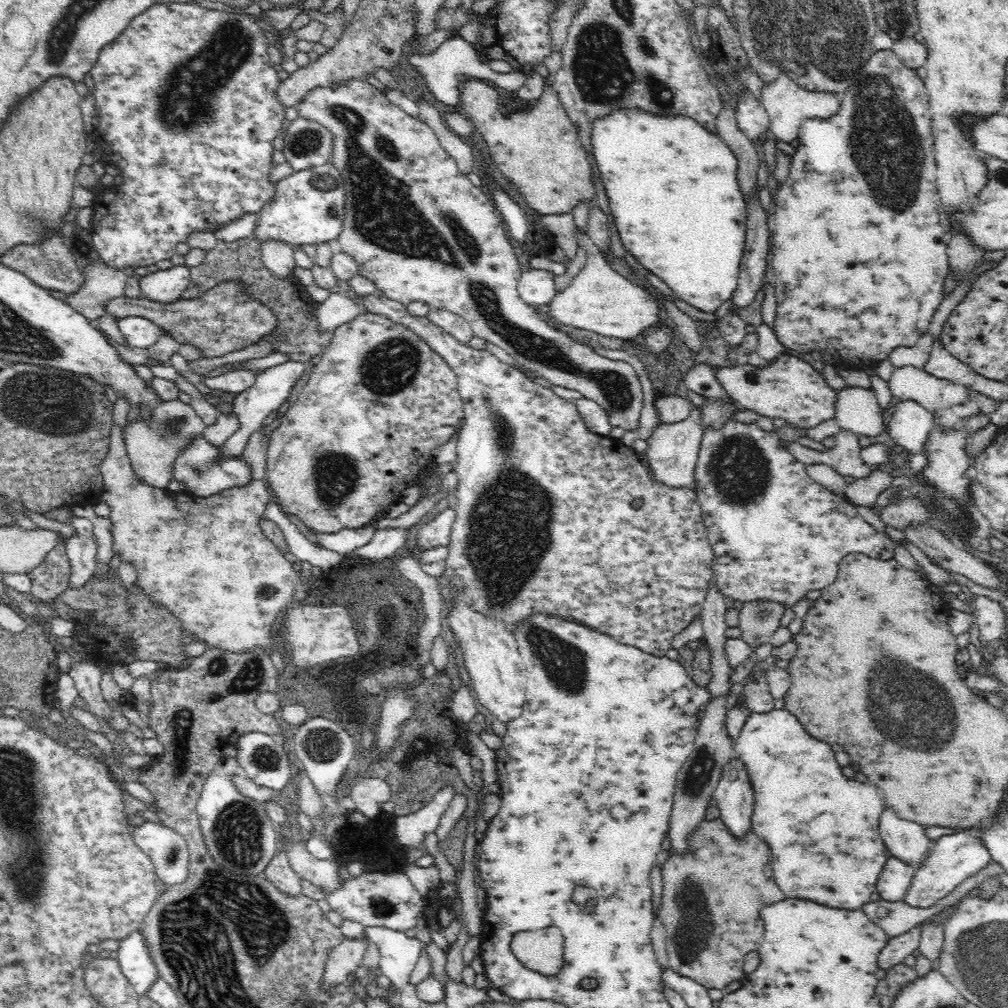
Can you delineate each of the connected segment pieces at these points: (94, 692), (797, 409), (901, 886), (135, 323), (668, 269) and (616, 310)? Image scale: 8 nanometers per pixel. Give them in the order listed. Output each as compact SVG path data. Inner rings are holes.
M80 661L68 670L80 692L82 703L95 713L106 712L108 704L102 695L101 680L103 666Z
M788 353L781 354L770 366L758 367L749 364L739 365L737 367L720 368L721 384L731 398L736 399L736 403L743 409L751 410L768 418L780 419L791 429L808 430L829 420L835 420L837 417L837 400L839 392L834 389L824 378L822 372L812 366L812 362L806 359L800 359Z
M888 857L877 880L877 892L888 902L905 901L916 867L896 857Z
M140 316L122 318L117 325L128 344L135 348L149 349L164 334L163 328L156 326L151 320L140 318Z
M634 108L596 119L588 140L600 172L600 186L605 189L620 241L628 254L702 312L716 314L722 304L731 302L739 287L740 260L746 250L748 204L739 184L738 159L719 134L684 115L658 116Z
M577 233L579 246L584 247L588 256L586 266L572 278L570 286L560 291L546 309L546 318L578 330L589 330L610 338L623 341L636 340L643 332L659 321L661 305L646 289L620 275L608 263L604 251L594 244L588 233Z

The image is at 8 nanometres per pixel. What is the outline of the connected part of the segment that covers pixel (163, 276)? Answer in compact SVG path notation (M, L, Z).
M174 265L168 270L156 269L140 278L142 292L152 301L172 302L182 296L192 282L191 267Z

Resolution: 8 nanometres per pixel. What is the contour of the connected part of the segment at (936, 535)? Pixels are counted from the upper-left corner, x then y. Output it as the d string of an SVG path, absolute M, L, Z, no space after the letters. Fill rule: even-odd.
M932 527L910 529L905 538L922 548L929 558L934 558L942 569L965 576L970 581L986 588L1002 586L1002 574L991 565L964 551L960 545L949 541L940 531Z

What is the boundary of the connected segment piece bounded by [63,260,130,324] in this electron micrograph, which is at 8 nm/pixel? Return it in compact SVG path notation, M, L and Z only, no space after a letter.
M95 260L94 262L90 261L90 264L83 268L82 273L85 278L83 285L74 294L66 295L63 301L79 311L80 314L83 314L89 321L96 322L96 324L103 318L113 319L115 316L109 314L107 306L114 299L127 297L125 290L126 286L128 286L130 275L124 269L110 266L103 260L98 260L98 262Z

